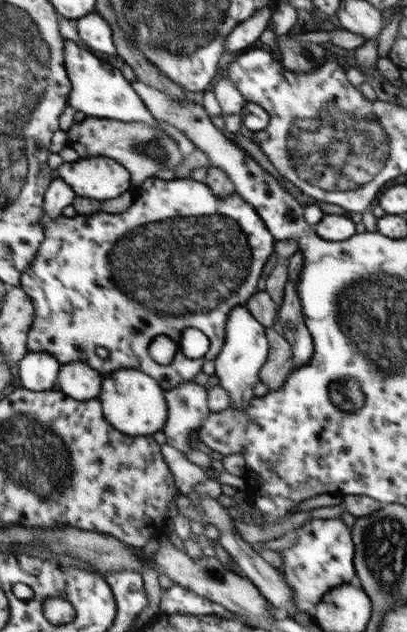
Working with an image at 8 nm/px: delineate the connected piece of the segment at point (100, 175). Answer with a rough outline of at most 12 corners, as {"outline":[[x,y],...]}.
{"outline":[[107,156],[63,162],[57,173],[79,197],[103,202],[135,191]]}

